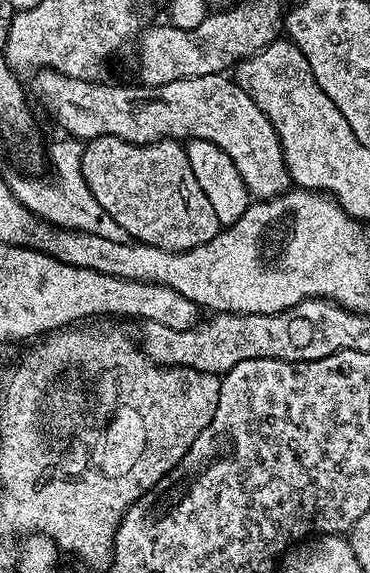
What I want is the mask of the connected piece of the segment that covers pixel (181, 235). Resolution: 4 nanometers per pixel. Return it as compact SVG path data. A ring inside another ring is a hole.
M99 136L88 139L84 147L83 180L91 196L130 239L164 250L190 250L207 244L222 229L180 141L124 142L115 136Z

